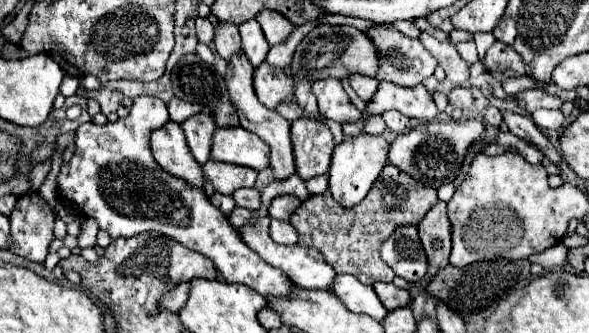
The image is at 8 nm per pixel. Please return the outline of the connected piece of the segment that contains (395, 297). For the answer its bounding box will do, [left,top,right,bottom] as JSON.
[373,282,411,312]

